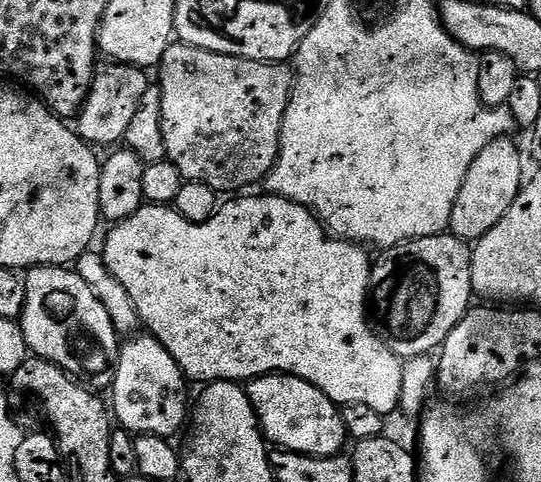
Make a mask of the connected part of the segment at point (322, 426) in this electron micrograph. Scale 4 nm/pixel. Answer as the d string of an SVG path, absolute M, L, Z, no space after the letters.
M268 375L256 377L246 386L264 438L272 446L310 457L338 457L349 438L340 406L329 400L313 383L300 377Z

